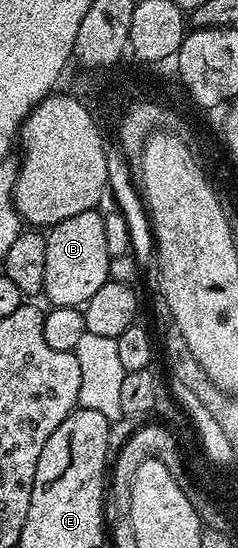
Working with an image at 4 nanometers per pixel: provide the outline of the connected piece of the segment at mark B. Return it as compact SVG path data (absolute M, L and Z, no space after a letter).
M99 210L78 213L78 217L70 217L56 224L46 235L46 281L42 292L43 298L48 298L52 307L83 308L84 304L90 301L90 297L94 297L94 293L98 293L98 289L102 289L102 285L109 282L109 258L104 216Z

